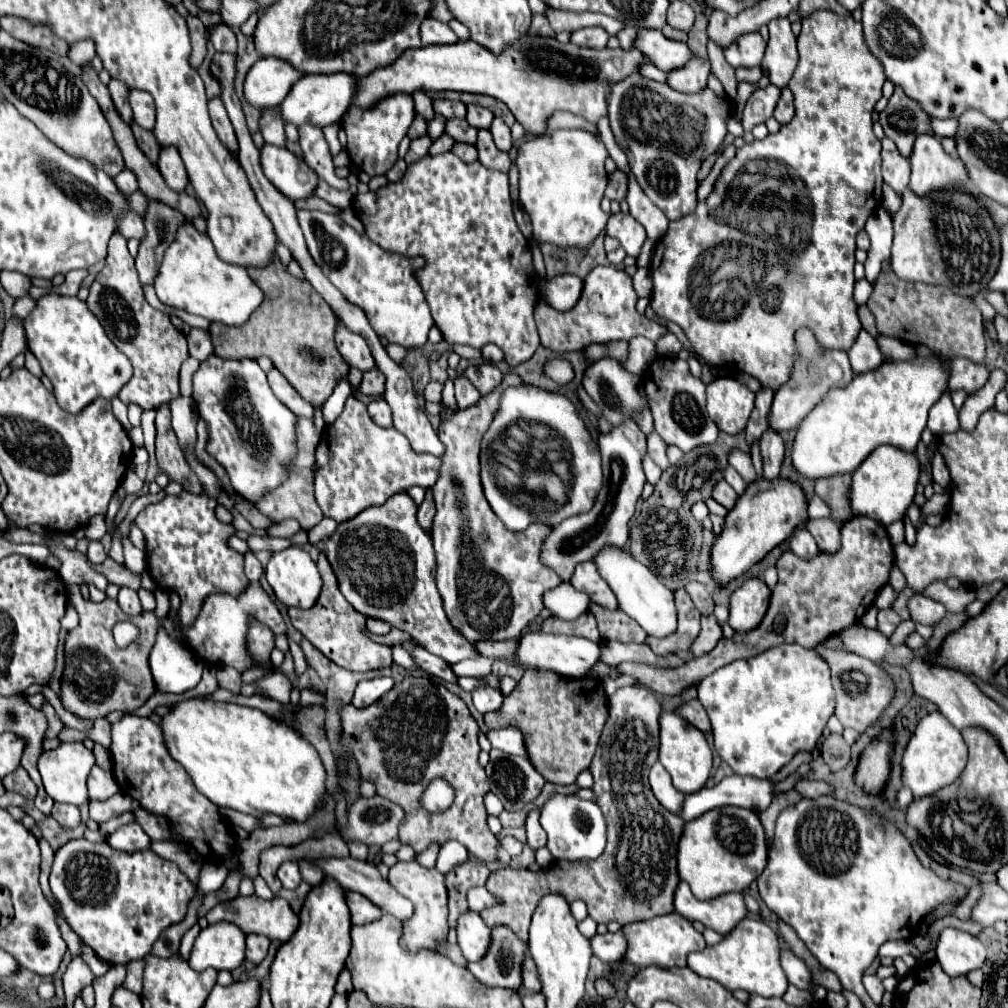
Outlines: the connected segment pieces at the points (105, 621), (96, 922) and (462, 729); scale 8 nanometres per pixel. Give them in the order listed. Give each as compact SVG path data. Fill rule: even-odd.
M68 585L68 597L80 615L76 629L68 631L64 643L64 673L60 679L60 701L62 707L82 719L106 717L112 711L128 711L142 707L150 695L154 695L154 683L150 683L150 667L146 667L146 655L154 645L158 619L154 613L142 613L138 619L126 617L114 599L104 603L92 603L82 599L78 585ZM120 621L130 621L140 629L140 635L126 649L118 649L112 639L112 627Z
M70 839L54 855L50 871L50 891L60 903L62 915L70 929L88 947L92 947L100 959L110 965L126 965L130 961L146 957L160 933L186 917L188 903L196 895L196 885L176 867L176 863L154 855L154 851L150 849L126 853L112 849L108 843Z
M406 677L370 707L354 709L354 705L346 705L342 709L342 727L344 747L354 753L360 777L372 779L378 795L404 809L406 819L400 825L402 843L410 843L416 853L422 853L432 841L444 845L456 839L476 859L484 863L496 861L500 843L486 823L484 795L490 789L486 773L478 763L478 723L458 695L432 679ZM438 777L454 787L454 803L444 811L430 813L422 809L420 797Z

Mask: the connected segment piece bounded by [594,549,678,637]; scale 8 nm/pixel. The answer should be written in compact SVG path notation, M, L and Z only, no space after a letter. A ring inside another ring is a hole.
M604 551L602 555L598 555L598 559L594 559L598 573L606 579L606 583L610 585L610 589L614 591L620 609L632 617L636 623L642 625L642 629L650 635L650 637L668 637L672 633L676 633L676 605L674 605L674 593L662 585L648 567L644 567L642 563L638 563L634 557L630 557L624 551Z

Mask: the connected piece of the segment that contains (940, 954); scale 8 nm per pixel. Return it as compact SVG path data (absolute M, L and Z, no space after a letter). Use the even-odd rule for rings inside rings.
M944 929L936 945L936 961L942 971L950 977L968 975L974 969L980 969L986 959L986 949L970 933L958 929Z

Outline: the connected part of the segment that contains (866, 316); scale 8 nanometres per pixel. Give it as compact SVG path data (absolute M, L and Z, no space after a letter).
M860 305L858 307L858 315L860 315L860 321L862 321L862 329L866 329L872 337L876 337L878 331L874 327L874 315L870 313L870 309L866 305Z

